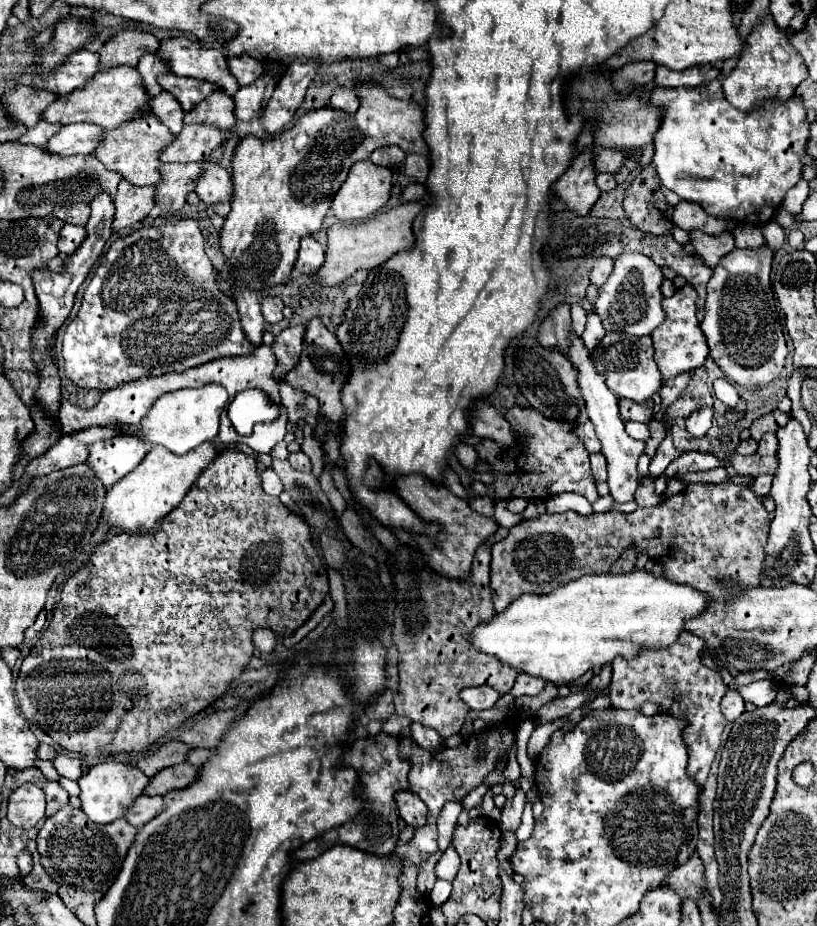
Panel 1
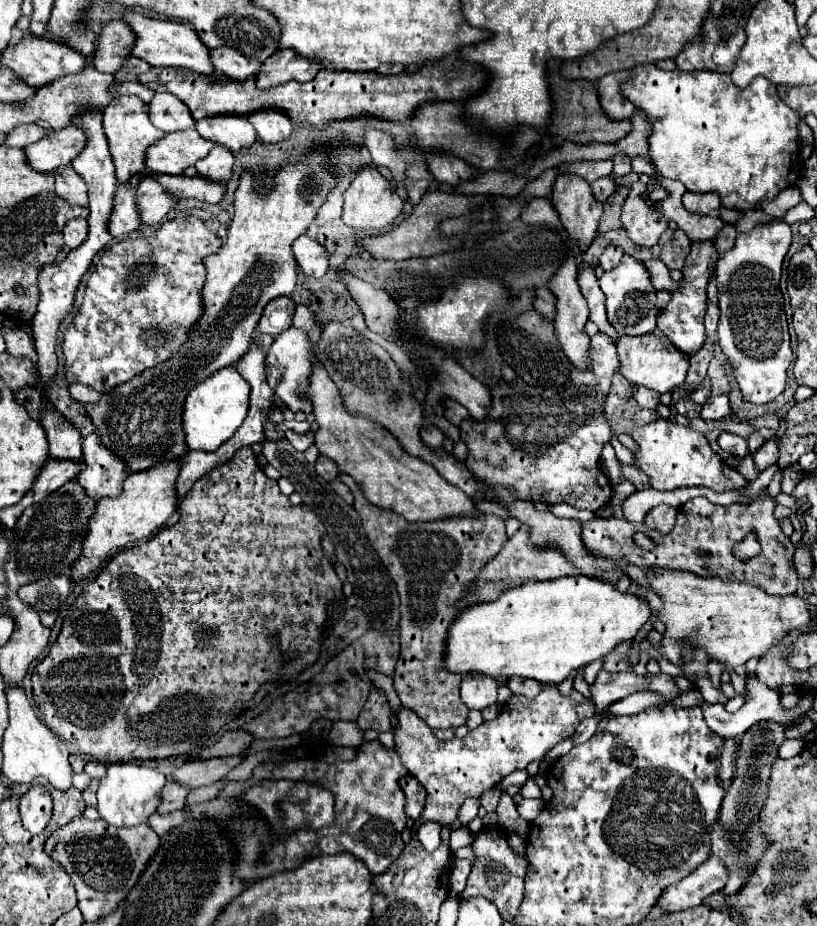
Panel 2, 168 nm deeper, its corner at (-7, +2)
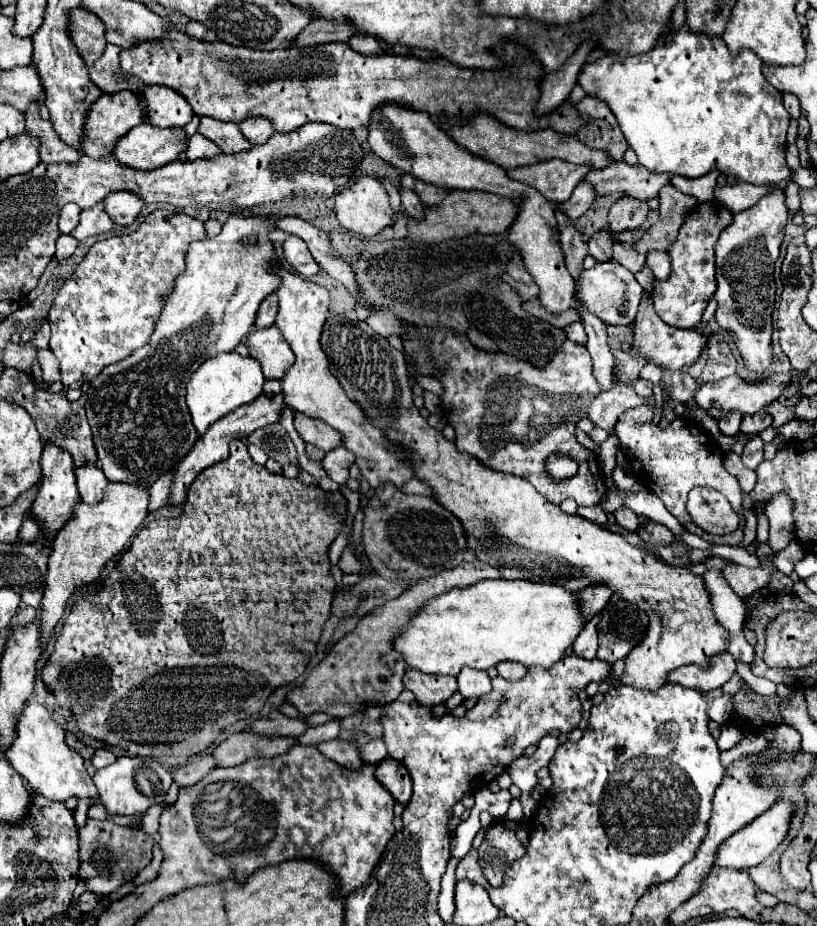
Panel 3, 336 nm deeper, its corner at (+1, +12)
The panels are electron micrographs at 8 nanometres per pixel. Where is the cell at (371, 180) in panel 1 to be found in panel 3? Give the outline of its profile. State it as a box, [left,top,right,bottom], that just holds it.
[335,177,393,237]

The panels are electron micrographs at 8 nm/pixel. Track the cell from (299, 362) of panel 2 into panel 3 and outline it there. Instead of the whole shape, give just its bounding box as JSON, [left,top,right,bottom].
[243,325,293,379]

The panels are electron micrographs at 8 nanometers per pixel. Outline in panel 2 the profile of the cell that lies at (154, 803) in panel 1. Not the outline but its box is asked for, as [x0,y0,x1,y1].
[157,781,187,815]

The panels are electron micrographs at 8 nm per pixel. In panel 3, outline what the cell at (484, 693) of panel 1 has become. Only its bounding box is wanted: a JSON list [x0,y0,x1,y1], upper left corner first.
[457,669,491,699]

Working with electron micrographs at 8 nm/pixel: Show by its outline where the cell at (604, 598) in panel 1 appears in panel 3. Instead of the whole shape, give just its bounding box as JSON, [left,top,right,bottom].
[393,579,583,677]

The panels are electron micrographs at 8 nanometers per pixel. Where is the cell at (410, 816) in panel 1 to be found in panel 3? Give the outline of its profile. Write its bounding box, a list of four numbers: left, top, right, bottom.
[375,757,411,805]

